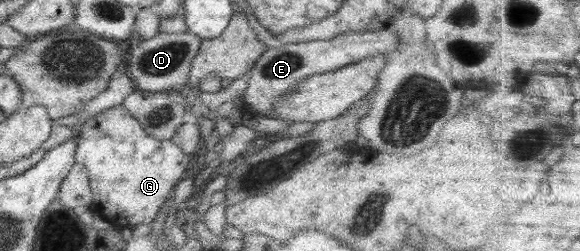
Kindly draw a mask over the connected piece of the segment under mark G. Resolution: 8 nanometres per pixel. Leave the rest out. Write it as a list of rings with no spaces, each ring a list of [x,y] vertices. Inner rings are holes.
[[[123,105],[97,113],[84,121],[79,131],[74,156],[89,172],[93,193],[89,207],[113,227],[151,224],[195,159],[183,153],[172,139],[158,141],[151,137]]]

